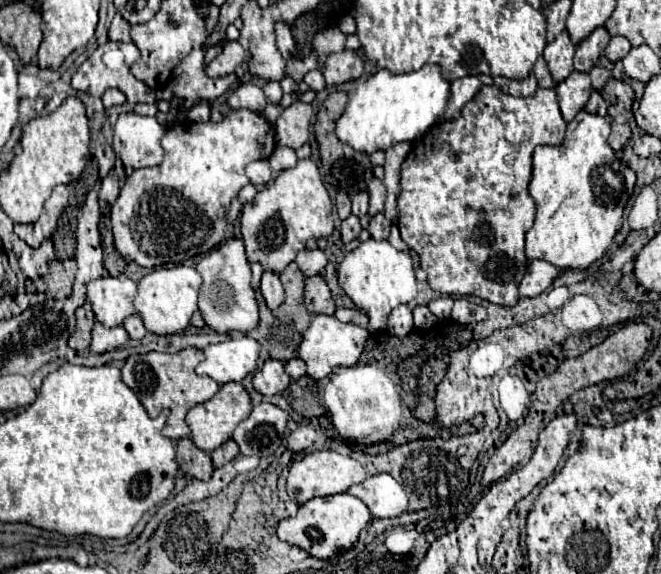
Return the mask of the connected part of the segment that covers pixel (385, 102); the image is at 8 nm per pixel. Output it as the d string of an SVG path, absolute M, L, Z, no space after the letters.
M425 64L423 68L405 74L379 70L373 76L369 76L363 84L359 84L357 90L349 96L349 104L343 116L337 120L337 136L355 150L365 150L367 154L371 154L373 150L387 150L397 142L411 142L423 136L427 128L431 128L445 114L449 98L451 98L451 82L443 76L439 64Z

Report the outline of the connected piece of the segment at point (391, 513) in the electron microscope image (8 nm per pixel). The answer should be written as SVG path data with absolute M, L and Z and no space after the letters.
M389 474L369 476L347 492L365 502L373 518L397 518L407 510L407 494Z

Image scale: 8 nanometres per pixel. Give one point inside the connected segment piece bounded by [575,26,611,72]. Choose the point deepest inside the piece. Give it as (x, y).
(588, 52)

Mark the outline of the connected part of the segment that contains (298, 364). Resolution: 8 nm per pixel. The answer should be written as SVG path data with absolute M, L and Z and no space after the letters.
M293 358L293 360L289 360L289 362L285 364L285 372L287 372L293 380L297 380L297 378L301 378L301 376L307 372L307 364L305 364L303 358Z

